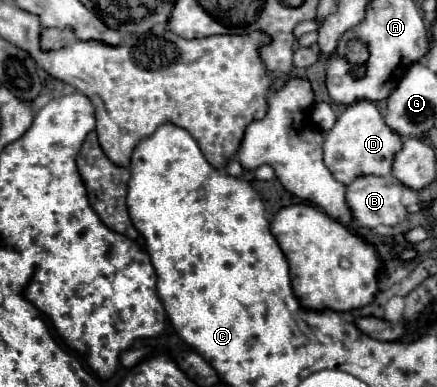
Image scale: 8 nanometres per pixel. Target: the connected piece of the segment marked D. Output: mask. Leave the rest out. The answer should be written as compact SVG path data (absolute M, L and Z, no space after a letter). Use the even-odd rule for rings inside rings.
M357 101L349 105L337 119L331 131L325 133L325 165L343 185L353 183L361 175L389 175L393 159L403 147L403 137L397 135L383 119L373 101Z

